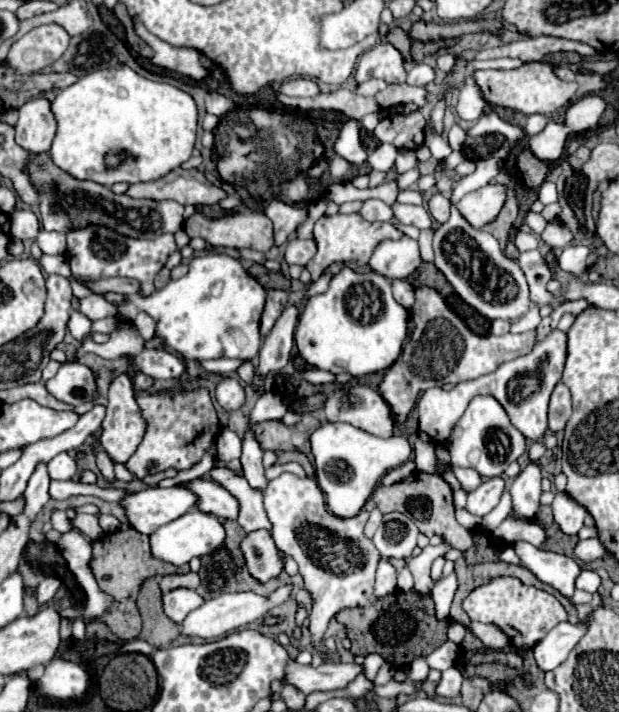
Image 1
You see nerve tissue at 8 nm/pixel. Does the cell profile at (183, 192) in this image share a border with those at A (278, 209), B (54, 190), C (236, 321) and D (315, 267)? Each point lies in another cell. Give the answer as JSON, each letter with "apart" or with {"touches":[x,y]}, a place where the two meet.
{"A":"apart","B":{"touches":[155,200]},"C":"apart","D":"apart"}

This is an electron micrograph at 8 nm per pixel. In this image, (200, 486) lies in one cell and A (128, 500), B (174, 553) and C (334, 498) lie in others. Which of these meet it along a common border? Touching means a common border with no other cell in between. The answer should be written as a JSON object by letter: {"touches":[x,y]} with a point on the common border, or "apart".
{"A":{"touches":[192,493]},"B":{"touches":[209,513]},"C":"apart"}

